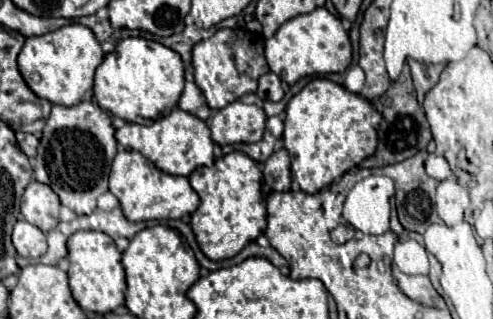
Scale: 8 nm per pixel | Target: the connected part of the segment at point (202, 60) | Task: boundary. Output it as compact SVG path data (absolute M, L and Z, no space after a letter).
M217 30L209 40L201 40L193 46L193 76L197 88L203 92L205 102L211 110L221 110L227 104L235 102L243 94L257 90L259 76L269 72L269 66L263 56L265 38L247 30Z

